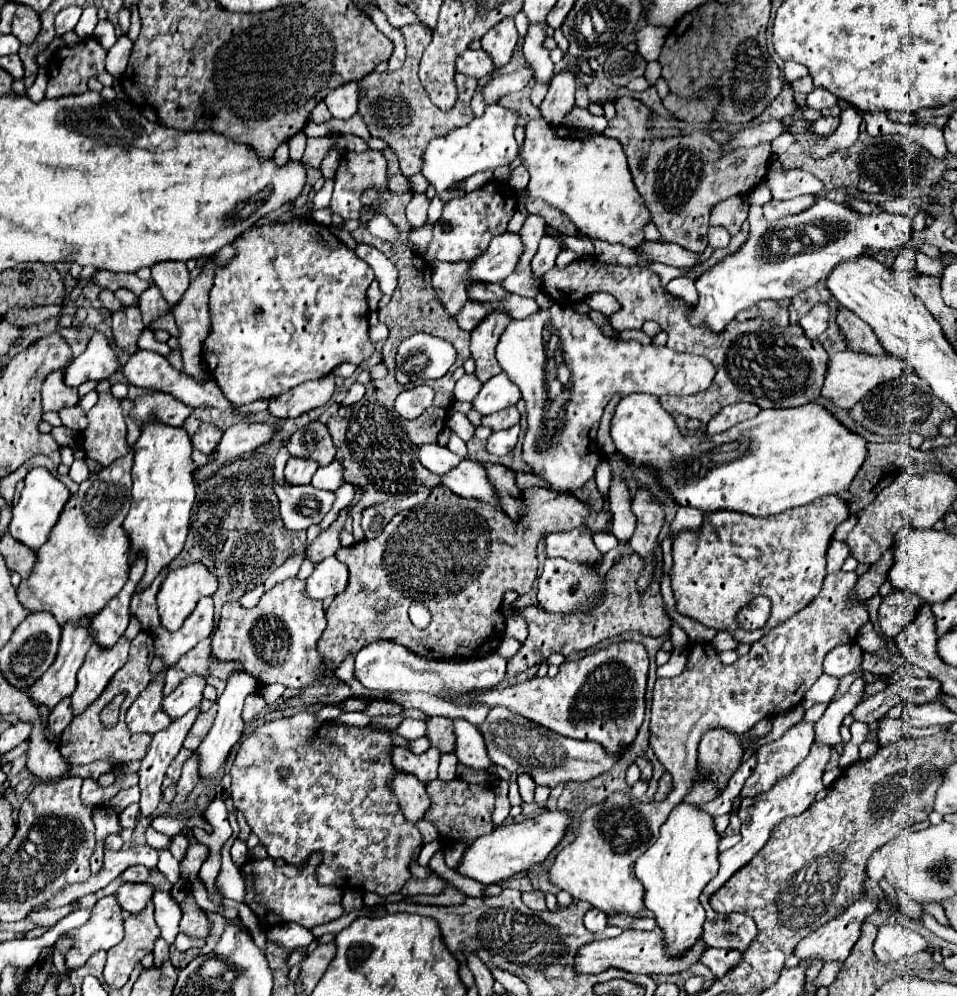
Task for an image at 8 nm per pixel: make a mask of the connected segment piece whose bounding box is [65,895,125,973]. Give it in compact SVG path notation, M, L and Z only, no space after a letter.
M115 895L103 897L95 903L91 919L79 927L69 931L75 939L73 949L65 957L67 973L75 967L81 967L95 951L111 949L123 941L123 909Z

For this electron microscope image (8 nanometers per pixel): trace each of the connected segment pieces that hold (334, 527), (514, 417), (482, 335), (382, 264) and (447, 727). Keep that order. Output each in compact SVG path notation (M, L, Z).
M355 485L355 497L353 497L351 505L345 507L345 509L341 509L339 515L337 515L337 519L331 523L331 527L325 529L325 531L313 541L313 545L307 549L307 559L319 563L319 561L323 561L325 557L337 553L337 549L341 547L341 531L343 531L343 525L345 525L345 521L347 521L347 517L349 517L349 511L353 509L353 505L355 505L361 497L363 497L363 489L361 489L359 485Z
M507 407L507 409L499 411L499 413L483 417L483 425L489 427L491 431L509 429L509 427L513 427L517 423L519 423L519 411L517 411L517 407Z
M491 311L471 331L471 357L475 359L475 367L477 367L475 375L479 377L481 383L501 373L501 367L495 359L495 347L509 323L511 323L511 315L507 311Z
M357 245L355 253L373 267L375 277L381 283L381 291L385 295L393 295L398 281L397 267L379 249L375 249L371 245Z
M427 717L427 739L433 747L437 747L441 753L453 753L455 749L455 735L451 719L445 717Z

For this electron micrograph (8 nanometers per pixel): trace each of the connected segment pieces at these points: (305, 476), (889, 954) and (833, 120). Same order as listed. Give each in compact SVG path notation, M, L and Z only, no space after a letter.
M291 457L285 465L285 481L289 485L307 485L317 471L315 461L311 459L295 459Z
M883 925L879 927L875 939L875 955L883 963L893 963L903 957L927 951L927 941L909 927L903 925Z
M827 115L813 123L807 123L807 133L817 135L817 137L829 137L837 129L837 125L839 125L839 119L833 115Z

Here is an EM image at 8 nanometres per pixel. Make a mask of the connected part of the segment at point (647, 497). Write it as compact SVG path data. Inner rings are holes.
M645 487L637 489L633 499L633 513L637 515L637 529L629 539L629 545L647 561L645 571L639 577L639 589L649 585L653 573L653 547L657 543L657 535L665 523L663 505L653 499L653 493Z

